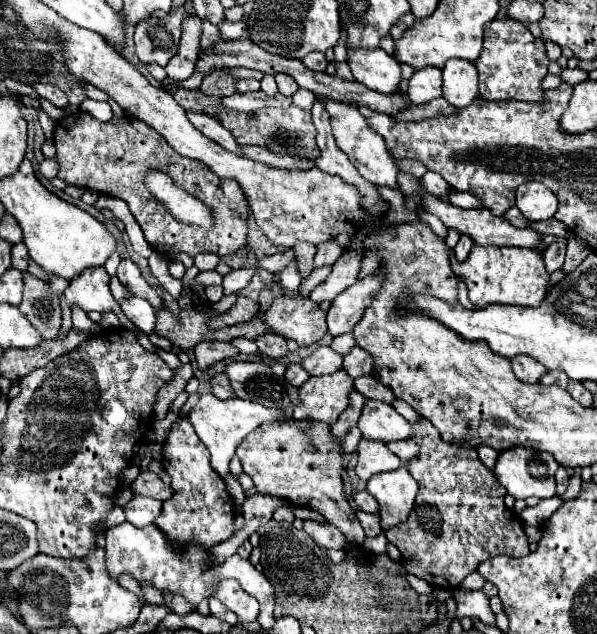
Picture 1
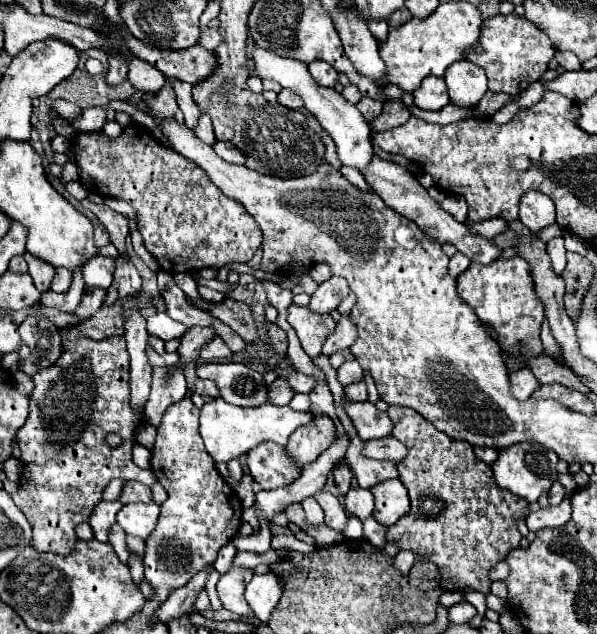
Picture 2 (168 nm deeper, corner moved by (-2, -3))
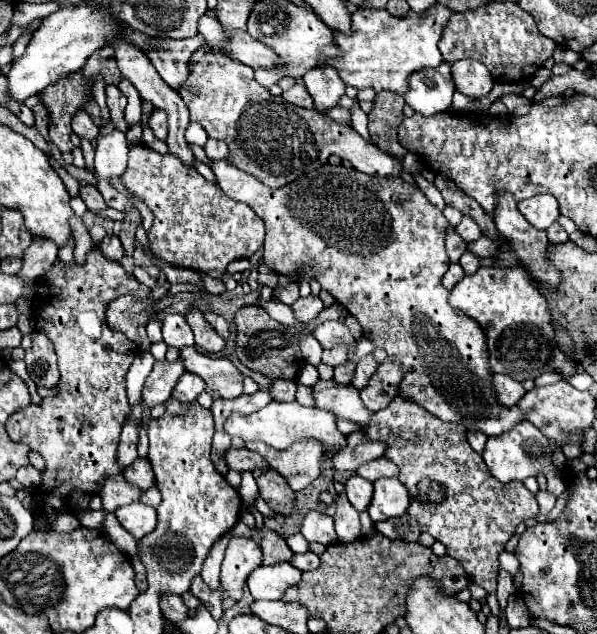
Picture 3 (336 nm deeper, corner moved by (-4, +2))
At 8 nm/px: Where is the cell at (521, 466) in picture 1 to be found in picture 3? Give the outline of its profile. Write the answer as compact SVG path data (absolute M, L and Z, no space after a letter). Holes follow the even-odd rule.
M521 421L519 425L515 425L511 431L499 435L499 437L489 437L487 439L487 447L483 451L483 461L487 465L487 469L491 471L491 475L495 479L499 479L501 483L509 483L509 481L525 481L527 477L535 477L539 471L545 473L547 477L547 491L555 497L559 497L565 491L565 483L561 479L561 475L557 473L557 469L551 463L551 455L553 449L549 445L549 439L529 421Z

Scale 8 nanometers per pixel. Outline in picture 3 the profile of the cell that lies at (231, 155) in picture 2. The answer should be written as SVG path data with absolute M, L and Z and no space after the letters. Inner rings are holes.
M209 139L205 143L205 155L211 159L211 161L217 161L217 159L227 159L227 145L223 141L217 141L217 139Z

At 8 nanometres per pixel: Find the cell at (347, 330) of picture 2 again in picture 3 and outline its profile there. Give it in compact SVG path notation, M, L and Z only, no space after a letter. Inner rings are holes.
M339 345L335 349L327 349L323 351L323 363L325 365L331 365L331 367L337 367L341 363L347 361L347 347L345 345Z

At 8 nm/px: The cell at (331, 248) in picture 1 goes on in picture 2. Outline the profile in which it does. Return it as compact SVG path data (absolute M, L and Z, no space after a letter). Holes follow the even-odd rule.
M313 264L313 266L309 268L309 272L311 272L311 276L313 276L313 280L315 280L317 284L325 282L327 278L331 278L331 272L329 272L329 266L327 266L327 264Z

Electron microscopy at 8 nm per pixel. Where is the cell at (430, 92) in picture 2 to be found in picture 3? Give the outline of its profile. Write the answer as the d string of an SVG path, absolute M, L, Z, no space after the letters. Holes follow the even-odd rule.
M443 61L435 69L427 67L423 71L415 71L415 75L409 75L409 91L403 97L415 113L435 115L451 107L453 93L455 85L451 79L451 65Z

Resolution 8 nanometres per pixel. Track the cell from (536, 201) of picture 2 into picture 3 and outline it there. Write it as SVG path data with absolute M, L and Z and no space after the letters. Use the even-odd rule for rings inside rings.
M535 195L531 199L519 201L519 211L535 229L541 231L545 231L559 217L559 205L551 195Z

